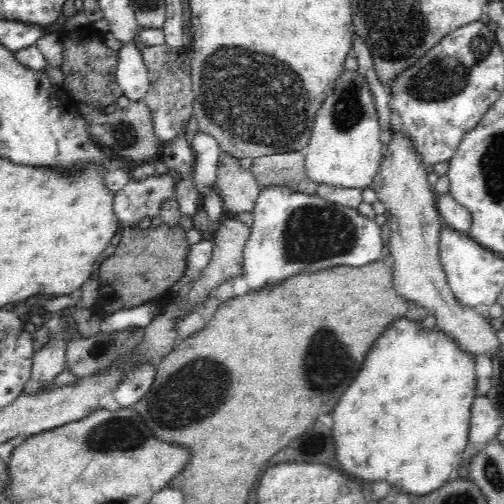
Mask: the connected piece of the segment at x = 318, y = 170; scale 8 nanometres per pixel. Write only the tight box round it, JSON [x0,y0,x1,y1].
[304,69,383,187]

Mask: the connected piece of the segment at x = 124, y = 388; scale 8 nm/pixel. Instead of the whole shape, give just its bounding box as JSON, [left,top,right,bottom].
[115,364,155,408]

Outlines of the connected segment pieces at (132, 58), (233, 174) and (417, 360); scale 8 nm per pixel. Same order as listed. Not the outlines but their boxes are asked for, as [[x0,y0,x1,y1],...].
[[116,40,149,102],[217,151,261,214],[334,319,476,495]]

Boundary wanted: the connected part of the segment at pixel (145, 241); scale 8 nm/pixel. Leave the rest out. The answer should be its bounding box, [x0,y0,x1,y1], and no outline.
[94,224,189,319]

